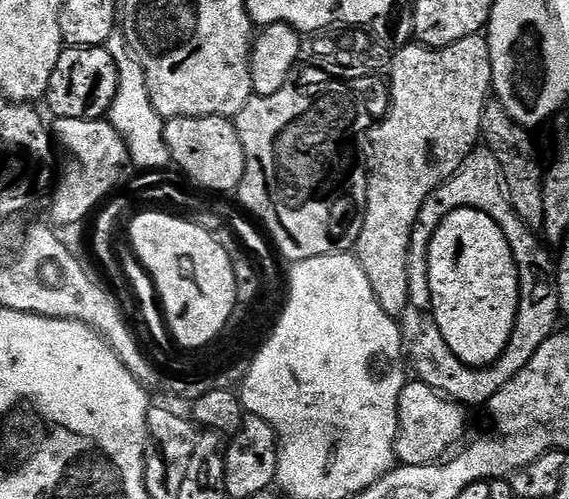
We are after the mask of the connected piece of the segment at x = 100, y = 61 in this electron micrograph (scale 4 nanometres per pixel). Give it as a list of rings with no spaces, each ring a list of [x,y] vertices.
[[[71,46],[63,49],[60,60],[56,60],[56,68],[52,71],[52,80],[48,80],[44,102],[50,105],[54,118],[105,119],[110,113],[110,105],[116,100],[117,91],[116,60],[112,60],[105,46]]]

